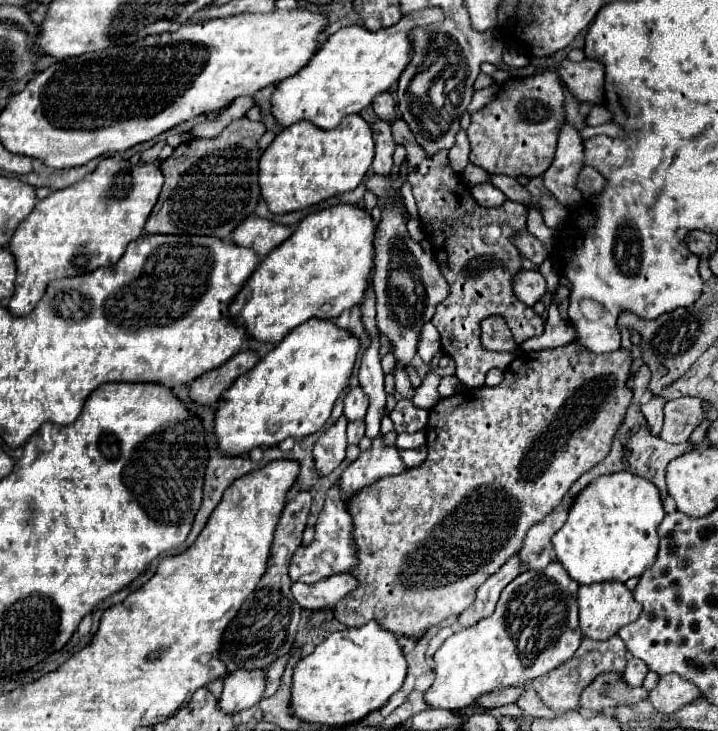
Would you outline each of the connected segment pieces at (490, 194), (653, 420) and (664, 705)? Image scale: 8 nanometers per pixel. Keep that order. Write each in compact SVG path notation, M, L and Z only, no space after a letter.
M483 182L483 184L473 186L471 194L473 194L473 200L479 206L485 206L485 208L497 208L497 206L501 206L505 202L503 192L497 190L491 182Z
M653 396L647 404L641 406L641 412L647 420L647 426L649 426L649 432L653 436L657 436L661 432L661 426L663 426L663 406L665 406L665 400L659 398L659 396Z
M679 674L661 676L657 688L649 692L649 702L663 714L677 712L681 706L687 706L697 698L701 698L697 686L693 686L689 680L683 680Z

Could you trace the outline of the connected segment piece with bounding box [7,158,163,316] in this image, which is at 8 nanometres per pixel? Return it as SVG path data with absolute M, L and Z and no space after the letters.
M105 158L97 170L83 180L55 190L37 202L29 218L17 226L9 240L9 250L17 264L17 278L15 294L7 310L13 316L29 314L51 280L117 264L127 244L143 234L143 226L157 202L161 186L163 174L157 164L131 164L129 160Z

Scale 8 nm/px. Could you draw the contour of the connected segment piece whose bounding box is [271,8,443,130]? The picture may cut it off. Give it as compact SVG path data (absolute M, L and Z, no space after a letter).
M421 10L413 16L401 18L391 28L371 32L363 26L347 26L337 30L319 46L315 56L303 66L295 76L285 78L275 86L271 94L271 116L281 128L287 128L295 122L307 120L317 128L331 130L345 116L359 114L367 108L373 98L381 92L387 92L395 84L411 60L409 30L417 24L441 22L441 10Z

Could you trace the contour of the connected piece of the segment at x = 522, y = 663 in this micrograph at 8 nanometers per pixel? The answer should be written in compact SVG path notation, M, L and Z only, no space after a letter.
M559 562L545 570L527 570L509 582L489 618L477 626L449 636L435 652L435 682L425 698L433 708L467 708L475 698L503 688L525 686L527 682L555 670L567 662L579 648L583 634L577 620L579 584L569 578Z

